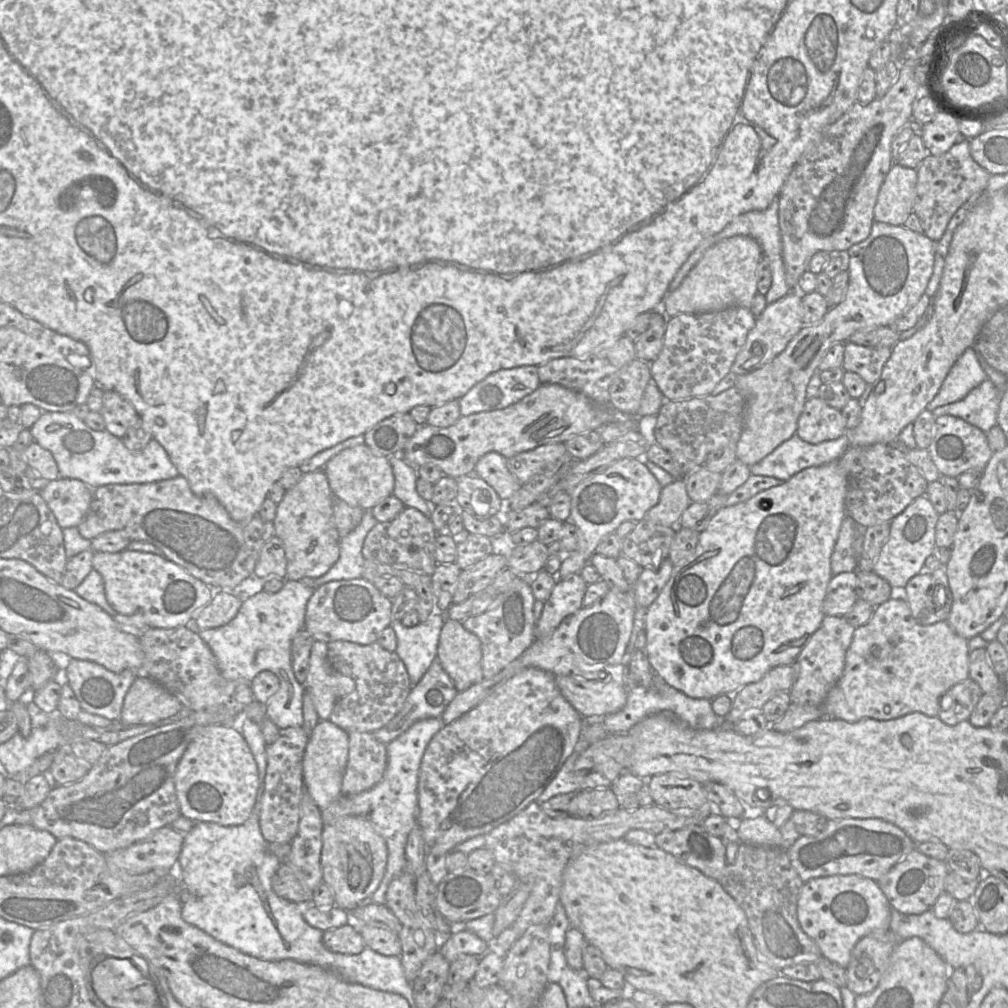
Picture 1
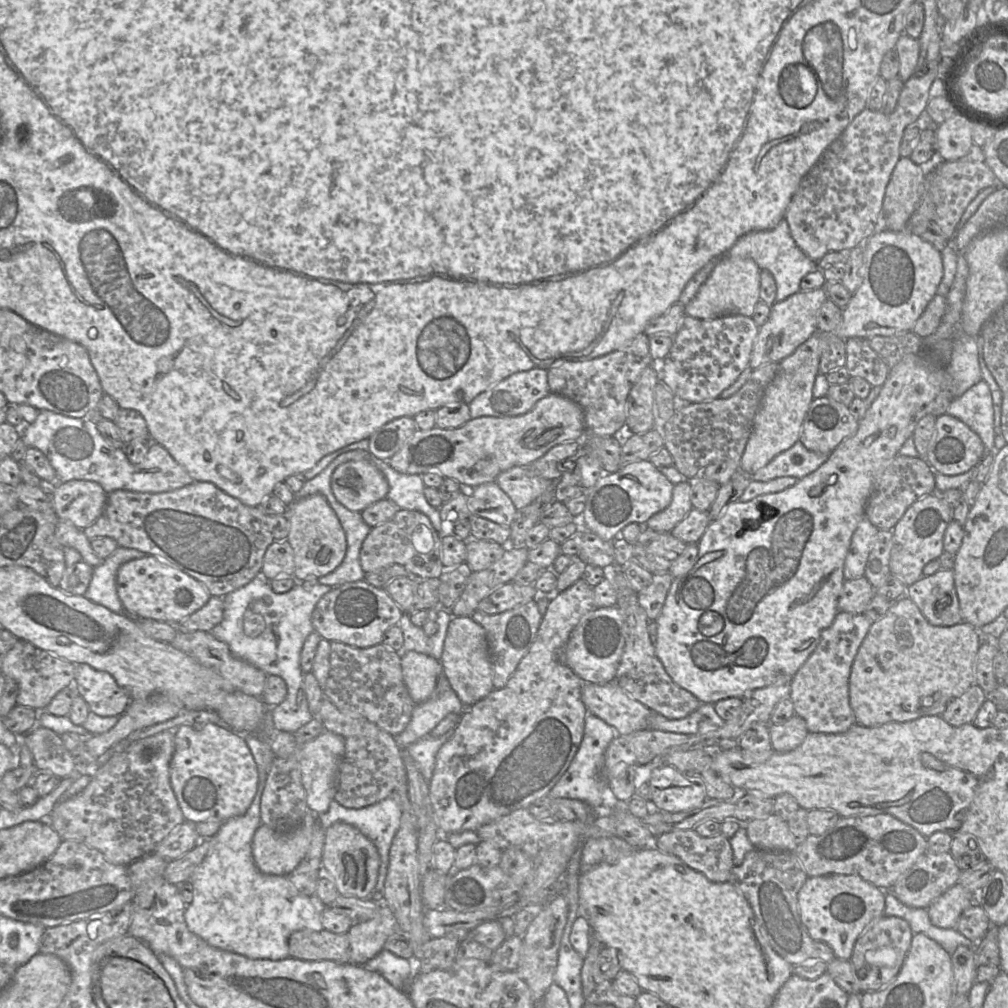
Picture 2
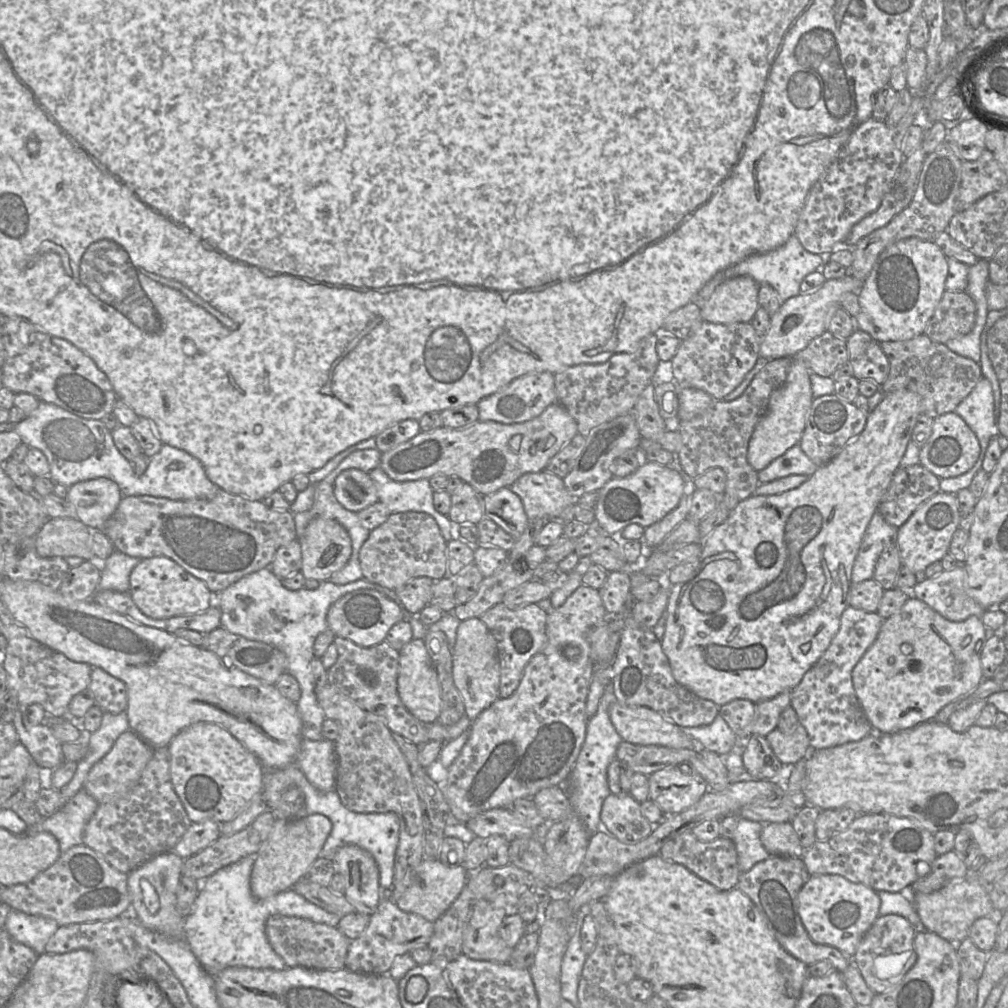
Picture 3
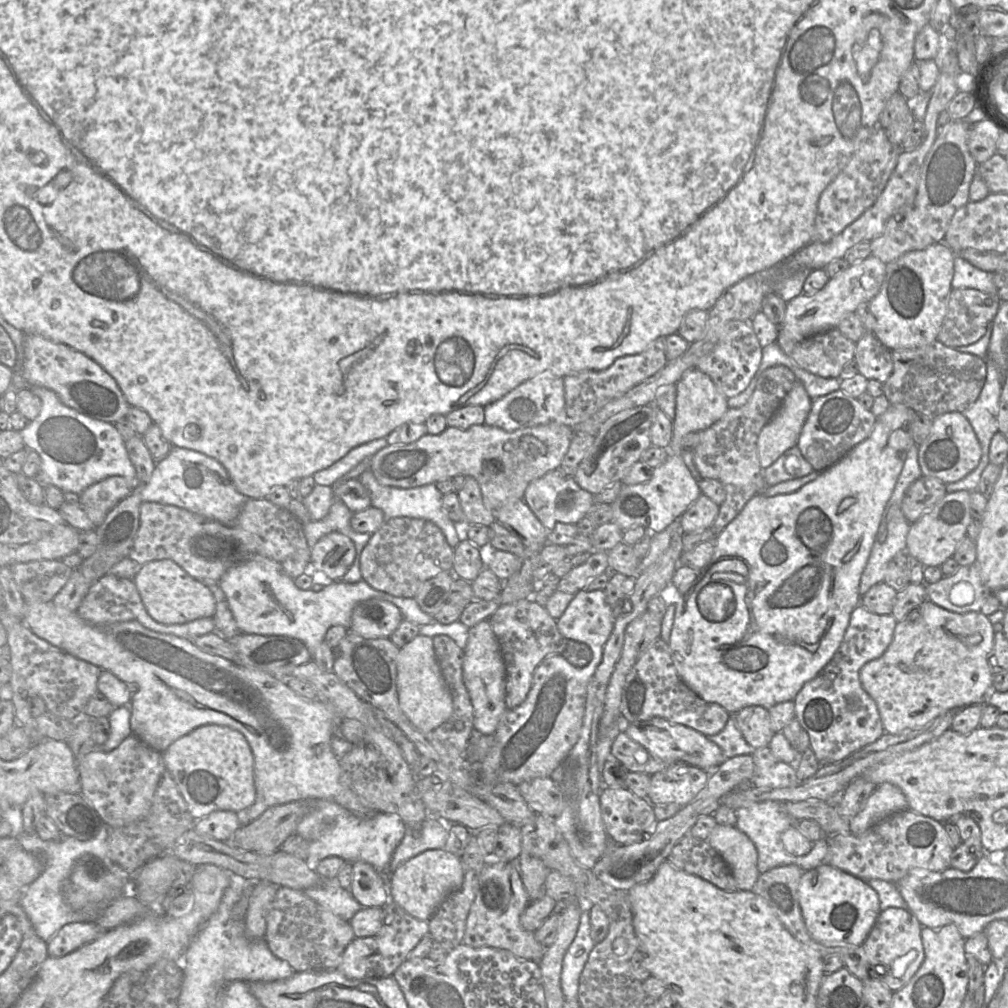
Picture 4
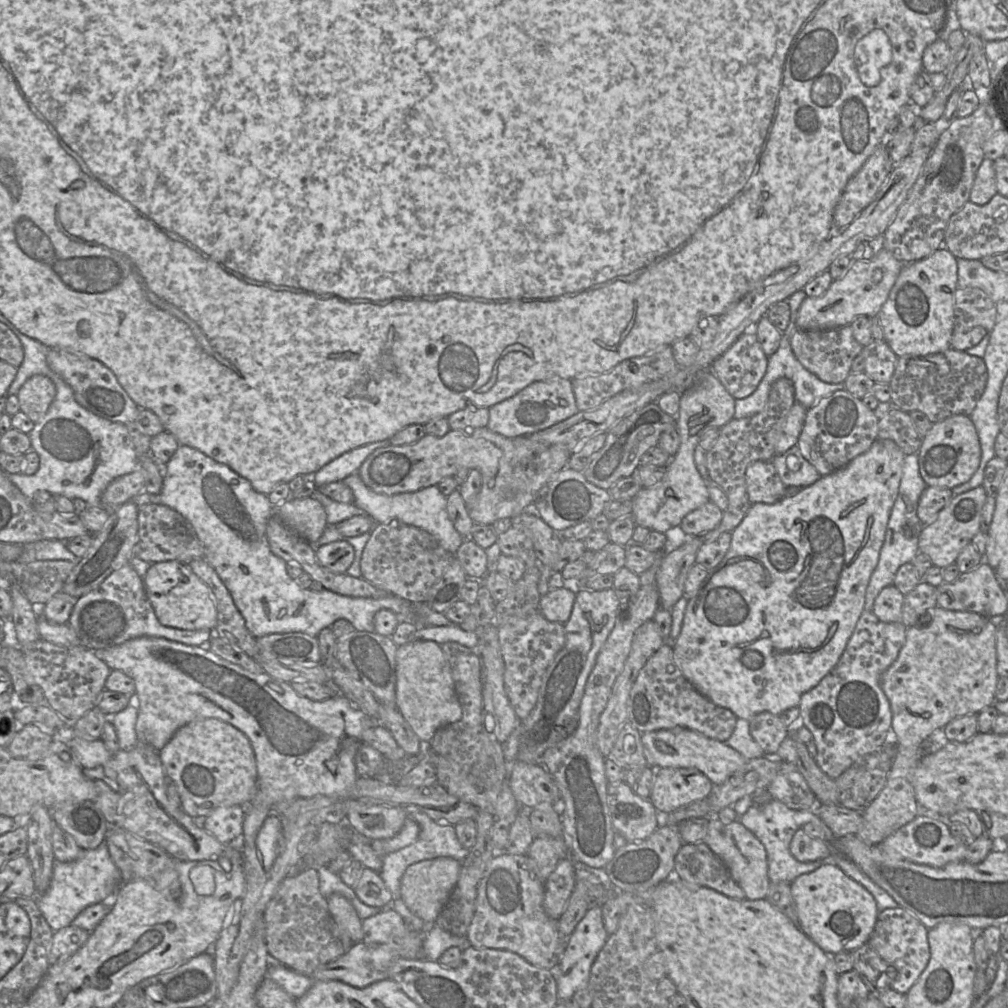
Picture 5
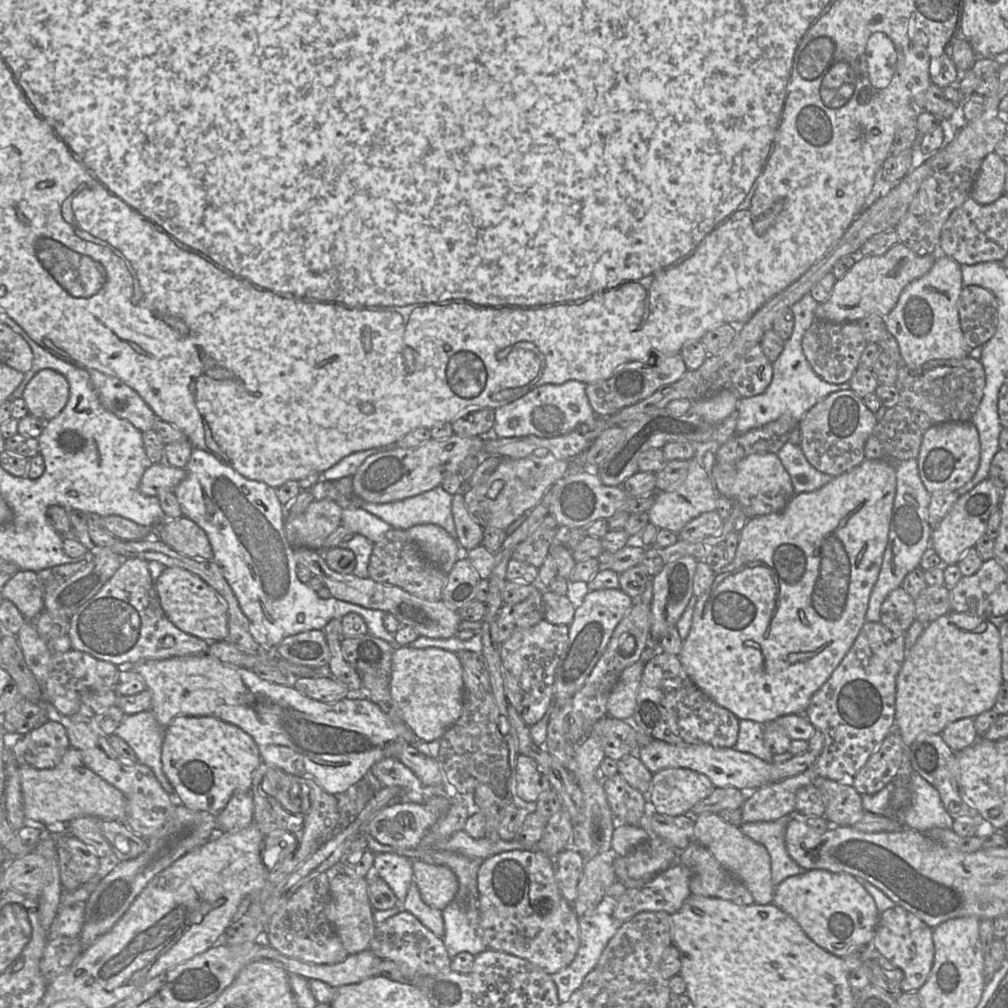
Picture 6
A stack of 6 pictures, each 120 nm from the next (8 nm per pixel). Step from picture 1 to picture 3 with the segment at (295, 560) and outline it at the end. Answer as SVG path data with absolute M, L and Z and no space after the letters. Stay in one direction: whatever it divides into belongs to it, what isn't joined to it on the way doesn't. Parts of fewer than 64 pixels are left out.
M312 519L297 540L302 552L300 572L306 579L328 581L352 555L352 541L347 530L333 519Z

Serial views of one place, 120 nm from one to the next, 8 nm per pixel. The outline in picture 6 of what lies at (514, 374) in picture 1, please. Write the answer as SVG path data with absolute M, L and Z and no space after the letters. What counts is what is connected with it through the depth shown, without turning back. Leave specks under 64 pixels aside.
M575 380L562 384L544 384L534 388L521 398L495 409L492 435L498 438L523 436L554 438L571 432L596 415L585 388L585 384Z

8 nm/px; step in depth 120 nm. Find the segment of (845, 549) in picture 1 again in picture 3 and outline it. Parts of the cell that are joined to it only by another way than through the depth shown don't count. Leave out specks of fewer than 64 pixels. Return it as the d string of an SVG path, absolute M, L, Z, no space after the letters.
M878 510L863 535L852 569L852 584L872 579L878 558L890 542L896 540L897 527L888 524Z

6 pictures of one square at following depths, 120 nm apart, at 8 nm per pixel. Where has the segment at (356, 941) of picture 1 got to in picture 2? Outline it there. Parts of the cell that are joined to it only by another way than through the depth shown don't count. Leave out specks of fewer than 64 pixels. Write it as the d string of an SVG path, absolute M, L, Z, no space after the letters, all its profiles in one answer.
M299 930L290 935L288 948L289 957L303 961L333 961L338 964L351 961L348 933Z

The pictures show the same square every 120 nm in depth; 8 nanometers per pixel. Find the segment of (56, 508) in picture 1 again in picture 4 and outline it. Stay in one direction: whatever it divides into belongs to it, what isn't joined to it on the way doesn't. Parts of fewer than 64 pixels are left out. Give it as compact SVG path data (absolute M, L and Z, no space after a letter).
M110 476L79 494L79 503L96 528L104 521L106 514L131 492L131 483L124 477Z

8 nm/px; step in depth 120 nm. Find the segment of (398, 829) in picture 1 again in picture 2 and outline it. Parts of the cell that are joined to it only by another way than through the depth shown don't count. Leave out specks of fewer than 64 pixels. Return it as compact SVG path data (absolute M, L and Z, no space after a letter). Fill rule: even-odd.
M450 729L447 733L440 737L426 736L406 748L408 754L416 762L420 772L427 781L430 781L436 764L436 756L439 749L454 734L455 729ZM392 793L389 797L363 808L346 808L333 799L326 812L317 814L318 823L321 828L326 831L328 827L336 822L344 822L353 825L358 828L366 837L368 837L376 846L380 856L380 868L378 881L375 890L371 897L371 901L378 903L383 902L384 885L388 874L389 867L389 853L392 845L392 841L400 827L402 808L400 806L400 796L397 793Z

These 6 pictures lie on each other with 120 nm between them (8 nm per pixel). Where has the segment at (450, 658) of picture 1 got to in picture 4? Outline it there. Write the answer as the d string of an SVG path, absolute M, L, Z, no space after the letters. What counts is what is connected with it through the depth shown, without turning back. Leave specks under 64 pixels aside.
M488 620L469 628L462 665L463 681L474 710L474 729L484 735L494 735L507 709L505 703L506 668L500 645Z

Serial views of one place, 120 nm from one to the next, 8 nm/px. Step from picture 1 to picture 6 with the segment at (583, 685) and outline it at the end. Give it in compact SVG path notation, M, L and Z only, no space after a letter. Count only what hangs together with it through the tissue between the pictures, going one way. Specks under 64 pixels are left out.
M653 739L640 749L639 758L653 774L665 768L688 768L706 775L715 788L733 787L749 793L769 783L770 763L733 748L718 748L708 744L679 746Z

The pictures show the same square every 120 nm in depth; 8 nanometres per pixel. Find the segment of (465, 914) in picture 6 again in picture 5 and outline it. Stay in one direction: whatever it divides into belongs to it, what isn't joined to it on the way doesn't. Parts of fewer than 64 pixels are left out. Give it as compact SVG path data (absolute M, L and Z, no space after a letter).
M426 925L427 932L423 933L423 950L421 959L438 961L441 955L451 947L461 950L470 946L466 936L452 935L439 926Z

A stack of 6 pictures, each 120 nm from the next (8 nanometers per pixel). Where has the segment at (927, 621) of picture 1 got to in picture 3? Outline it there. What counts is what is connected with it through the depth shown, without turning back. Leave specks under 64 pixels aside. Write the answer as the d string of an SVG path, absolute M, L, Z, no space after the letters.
M963 565L951 571L943 570L932 578L918 575L918 582L909 596L925 602L952 622L961 622L970 616L981 617L986 611L966 593L966 571Z

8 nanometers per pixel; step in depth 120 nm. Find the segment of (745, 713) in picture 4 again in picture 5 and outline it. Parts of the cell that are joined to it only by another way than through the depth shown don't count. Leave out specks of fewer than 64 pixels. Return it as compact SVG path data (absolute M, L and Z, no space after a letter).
M767 711L756 714L749 720L750 734L765 754L775 754L782 741L790 735L779 715Z

